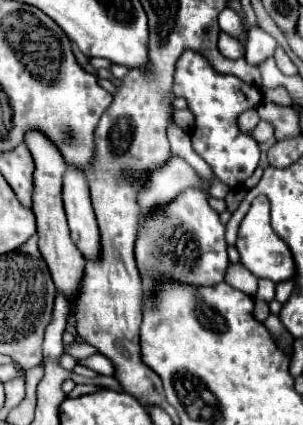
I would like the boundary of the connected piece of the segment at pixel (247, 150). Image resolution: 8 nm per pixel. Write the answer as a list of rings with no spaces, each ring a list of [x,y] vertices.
[[[185,50],[179,62],[175,62],[175,78],[171,90],[175,96],[183,96],[189,104],[189,110],[195,114],[195,130],[191,132],[195,152],[211,166],[221,182],[229,184],[230,188],[241,186],[257,168],[259,144],[239,130],[237,118],[241,112],[259,106],[259,88],[245,84],[237,76],[215,72],[203,54]]]

